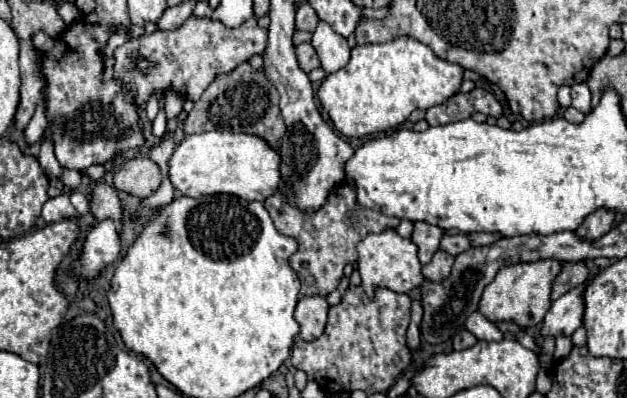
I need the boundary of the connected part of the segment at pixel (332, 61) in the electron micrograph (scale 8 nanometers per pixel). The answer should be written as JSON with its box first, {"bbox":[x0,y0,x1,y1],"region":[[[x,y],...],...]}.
{"bbox":[311,21,351,75],"region":[[[319,21],[315,33],[313,33],[313,41],[311,45],[315,47],[321,67],[325,69],[327,75],[343,69],[349,63],[351,57],[351,49],[347,45],[347,39],[337,35],[329,25],[325,25],[323,21]]]}

